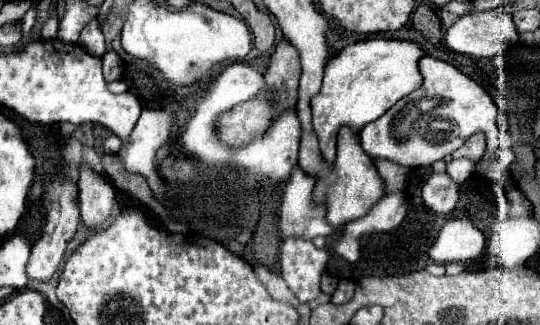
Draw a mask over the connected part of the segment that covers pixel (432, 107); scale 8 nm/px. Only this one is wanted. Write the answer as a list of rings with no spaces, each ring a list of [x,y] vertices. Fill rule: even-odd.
[[[435,57],[421,59],[421,75],[423,85],[415,93],[401,99],[401,103],[393,105],[391,111],[369,123],[369,127],[363,127],[359,135],[361,147],[371,159],[387,159],[403,167],[431,167],[435,161],[459,149],[475,133],[485,133],[495,145],[513,147],[507,121],[499,121],[501,115],[495,101],[473,79]]]

